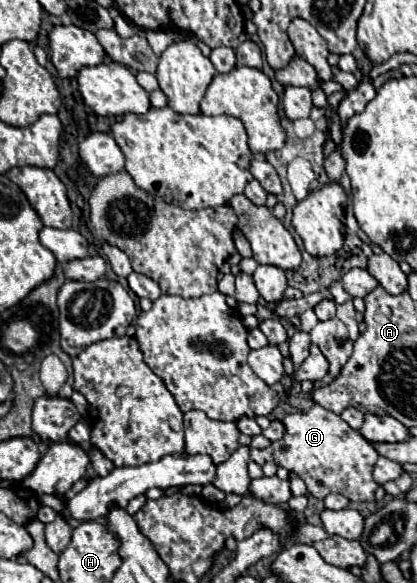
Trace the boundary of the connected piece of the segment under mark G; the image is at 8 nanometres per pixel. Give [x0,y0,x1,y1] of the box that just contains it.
[250,405,378,501]

